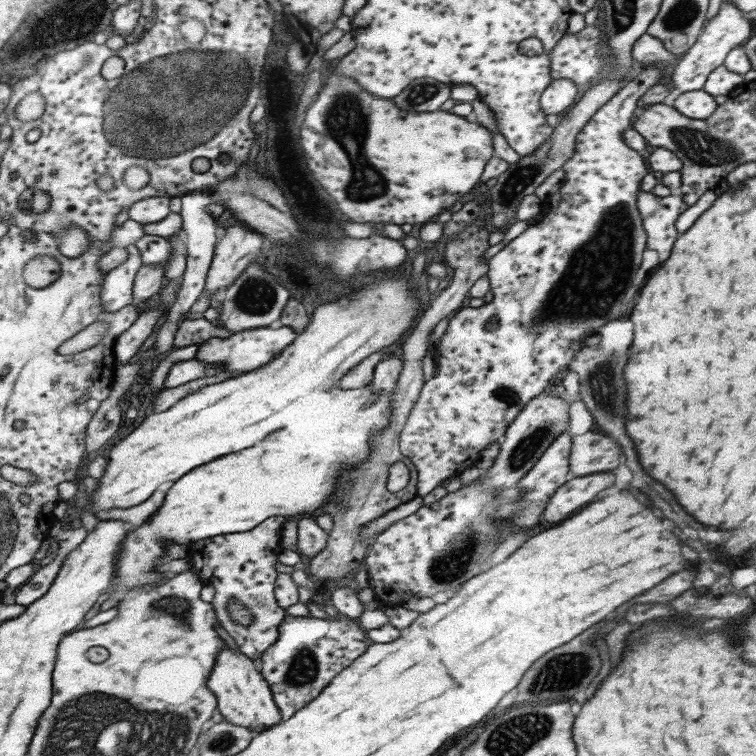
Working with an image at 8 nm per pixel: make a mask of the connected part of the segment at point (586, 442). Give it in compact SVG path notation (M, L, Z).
M587 431L573 439L570 462L572 478L613 470L619 466L619 446L611 438Z

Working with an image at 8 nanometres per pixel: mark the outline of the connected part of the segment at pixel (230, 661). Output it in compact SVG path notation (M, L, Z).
M227 645L222 648L218 656L218 662L215 663L214 671L211 673L209 687L218 697L218 710L221 717L231 722L231 724L245 726L245 728L249 728L251 732L258 735L283 722L282 713L274 700L274 692L270 682L263 676L260 664L240 650L235 652L233 648L229 648Z

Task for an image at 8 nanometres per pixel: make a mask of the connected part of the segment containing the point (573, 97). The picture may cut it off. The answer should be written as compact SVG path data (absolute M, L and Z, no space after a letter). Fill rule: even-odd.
M557 79L543 93L542 107L547 114L561 114L581 98L581 88L569 79Z

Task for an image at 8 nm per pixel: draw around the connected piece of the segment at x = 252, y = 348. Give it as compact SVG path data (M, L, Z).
M274 325L256 329L247 329L232 334L229 338L211 337L201 345L196 358L207 365L223 365L227 372L251 372L259 367L266 367L281 355L290 344L294 343L298 332L285 325Z

